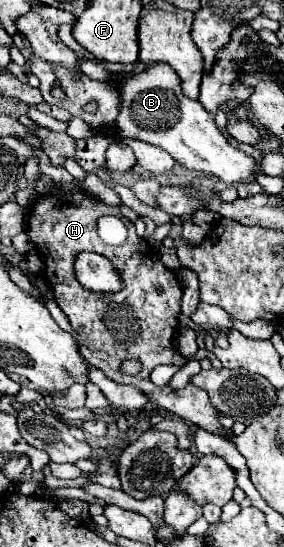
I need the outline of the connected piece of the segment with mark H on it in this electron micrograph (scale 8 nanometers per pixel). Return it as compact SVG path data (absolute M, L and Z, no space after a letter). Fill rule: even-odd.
M78 189L76 193L70 193L68 199L62 195L42 199L30 215L26 231L30 241L44 257L44 277L54 291L56 303L66 313L72 331L80 335L78 349L84 361L100 369L108 379L116 383L130 383L140 387L158 407L172 411L196 427L234 443L234 439L222 427L218 411L210 403L206 391L198 391L196 387L188 385L180 391L172 391L170 387L156 387L150 381L150 373L156 365L186 365L186 359L174 349L174 331L178 331L182 287L178 277L166 269L160 259L148 259L148 245L134 231L128 231L128 239L122 245L106 245L96 231L96 221L102 215L104 205L86 191ZM82 251L94 251L112 261L114 269L122 277L122 289L118 293L90 291L78 283L74 275L74 259ZM130 357L142 363L142 371L134 377L120 373L120 363Z

